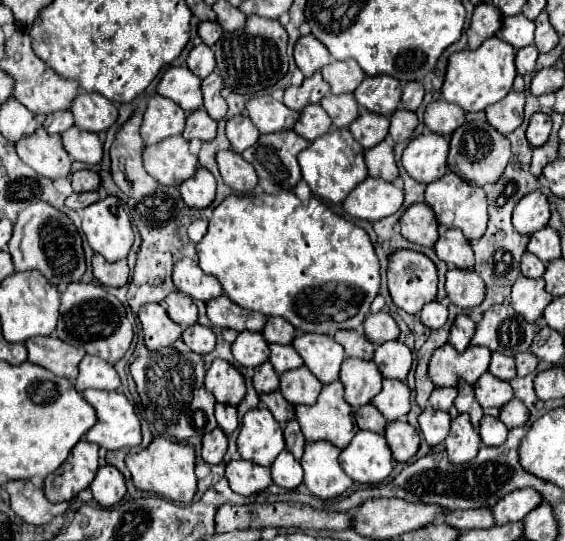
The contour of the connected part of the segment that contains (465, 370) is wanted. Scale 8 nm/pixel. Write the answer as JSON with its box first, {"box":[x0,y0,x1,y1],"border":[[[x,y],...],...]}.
{"box":[428,343,490,387],"border":[[[450,343],[436,349],[428,363],[428,377],[436,387],[456,387],[458,379],[474,385],[482,373],[488,371],[490,351],[470,345],[464,353],[458,353]]]}

